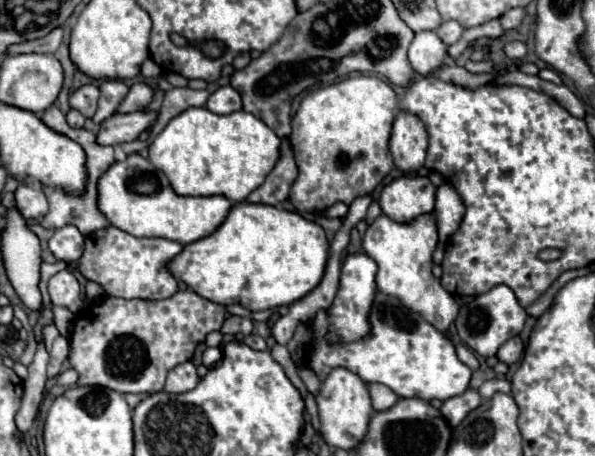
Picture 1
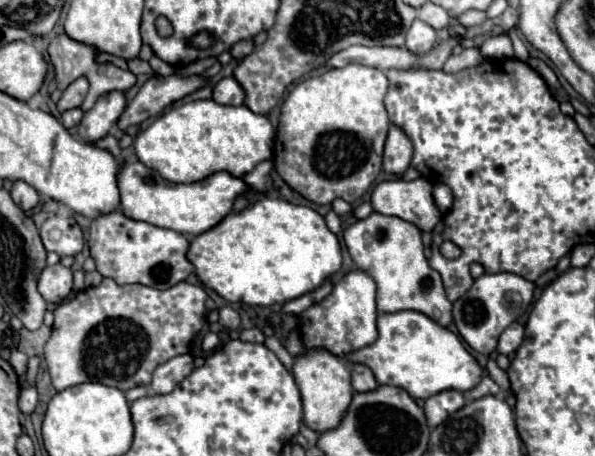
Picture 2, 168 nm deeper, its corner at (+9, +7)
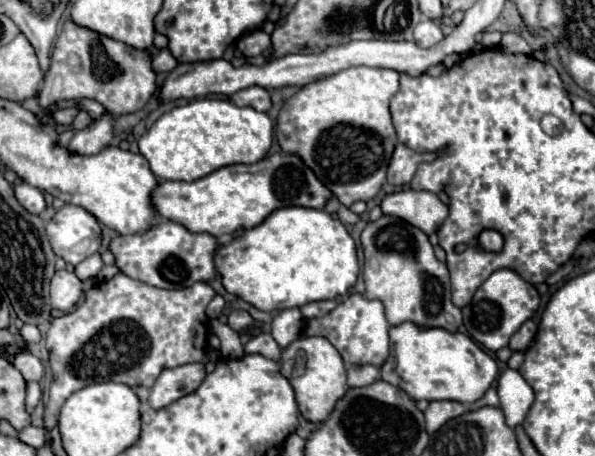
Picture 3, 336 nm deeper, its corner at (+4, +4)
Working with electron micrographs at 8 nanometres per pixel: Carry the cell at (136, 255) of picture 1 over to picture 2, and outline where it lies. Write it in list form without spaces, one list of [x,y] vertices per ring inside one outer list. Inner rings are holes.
[[[119,210],[91,222],[87,244],[89,254],[97,264],[97,272],[105,278],[113,278],[117,284],[143,284],[167,290],[173,284],[183,282],[193,272],[193,264],[185,258],[189,240],[183,234],[157,228],[147,222],[133,222]]]

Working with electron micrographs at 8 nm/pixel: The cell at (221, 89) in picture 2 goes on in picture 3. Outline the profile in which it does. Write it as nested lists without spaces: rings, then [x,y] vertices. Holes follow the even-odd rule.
[[[248,87],[248,89],[242,89],[238,93],[234,93],[230,97],[236,105],[244,107],[254,107],[256,111],[268,111],[272,107],[272,99],[270,99],[270,93],[264,89],[264,87]]]

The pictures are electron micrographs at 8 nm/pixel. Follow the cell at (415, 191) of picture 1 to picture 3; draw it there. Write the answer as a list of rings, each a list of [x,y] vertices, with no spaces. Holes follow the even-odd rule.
[[[398,191],[382,199],[382,211],[392,217],[400,217],[406,223],[422,229],[426,235],[440,229],[448,215],[448,207],[430,191]]]

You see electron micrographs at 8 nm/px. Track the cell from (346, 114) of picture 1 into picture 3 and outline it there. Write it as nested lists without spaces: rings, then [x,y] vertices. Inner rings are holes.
[[[364,65],[348,67],[336,75],[304,85],[280,109],[276,121],[276,137],[282,151],[300,155],[304,163],[318,175],[318,179],[346,207],[350,207],[354,201],[370,201],[386,181],[386,169],[392,151],[398,143],[390,117],[390,99],[398,91],[398,77],[400,73],[394,69],[378,69]]]

